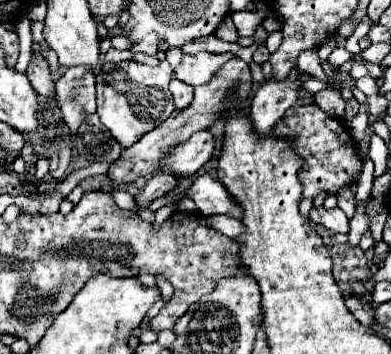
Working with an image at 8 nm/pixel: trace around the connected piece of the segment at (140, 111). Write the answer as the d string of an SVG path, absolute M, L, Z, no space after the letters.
M125 60L125 62L117 62L117 64L103 62L99 66L99 72L97 72L97 114L101 118L101 124L113 134L115 140L119 140L119 144L123 148L133 146L143 134L157 128L175 110L173 96L169 92L169 82L171 80L173 80L173 68L169 66L167 60L161 60L155 68L139 64L135 60Z

